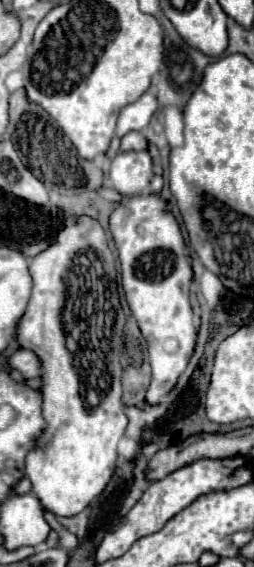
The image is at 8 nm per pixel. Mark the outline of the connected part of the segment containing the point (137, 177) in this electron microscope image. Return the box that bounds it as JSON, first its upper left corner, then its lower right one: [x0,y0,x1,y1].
[110,151,152,197]

